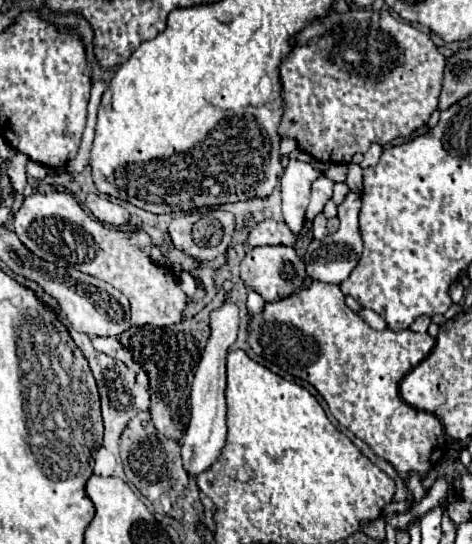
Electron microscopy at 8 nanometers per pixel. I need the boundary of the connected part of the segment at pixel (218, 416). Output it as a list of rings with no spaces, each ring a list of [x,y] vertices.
[[[224,302],[218,310],[212,312],[210,318],[210,340],[208,346],[204,350],[204,356],[198,364],[196,370],[196,378],[192,384],[192,396],[190,396],[190,404],[192,404],[192,416],[190,416],[190,424],[182,442],[182,462],[184,462],[184,470],[188,472],[188,476],[198,476],[202,472],[206,472],[220,456],[224,442],[226,442],[226,354],[228,354],[228,346],[234,344],[236,334],[238,334],[238,308],[230,302]]]

